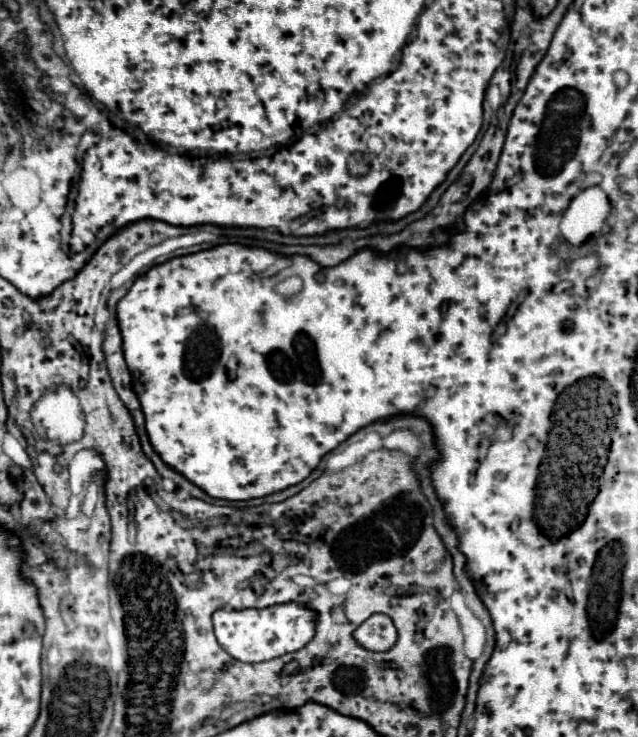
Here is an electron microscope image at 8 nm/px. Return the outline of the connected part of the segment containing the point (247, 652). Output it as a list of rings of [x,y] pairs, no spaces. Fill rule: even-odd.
[[[281,603],[265,609],[217,609],[213,627],[219,645],[235,659],[247,663],[269,661],[293,651],[299,651],[315,637],[317,613],[301,603]]]

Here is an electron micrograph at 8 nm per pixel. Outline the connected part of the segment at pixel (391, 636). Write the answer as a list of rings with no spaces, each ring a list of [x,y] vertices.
[[[371,615],[357,631],[355,639],[369,651],[389,651],[397,643],[397,629],[385,615]]]

